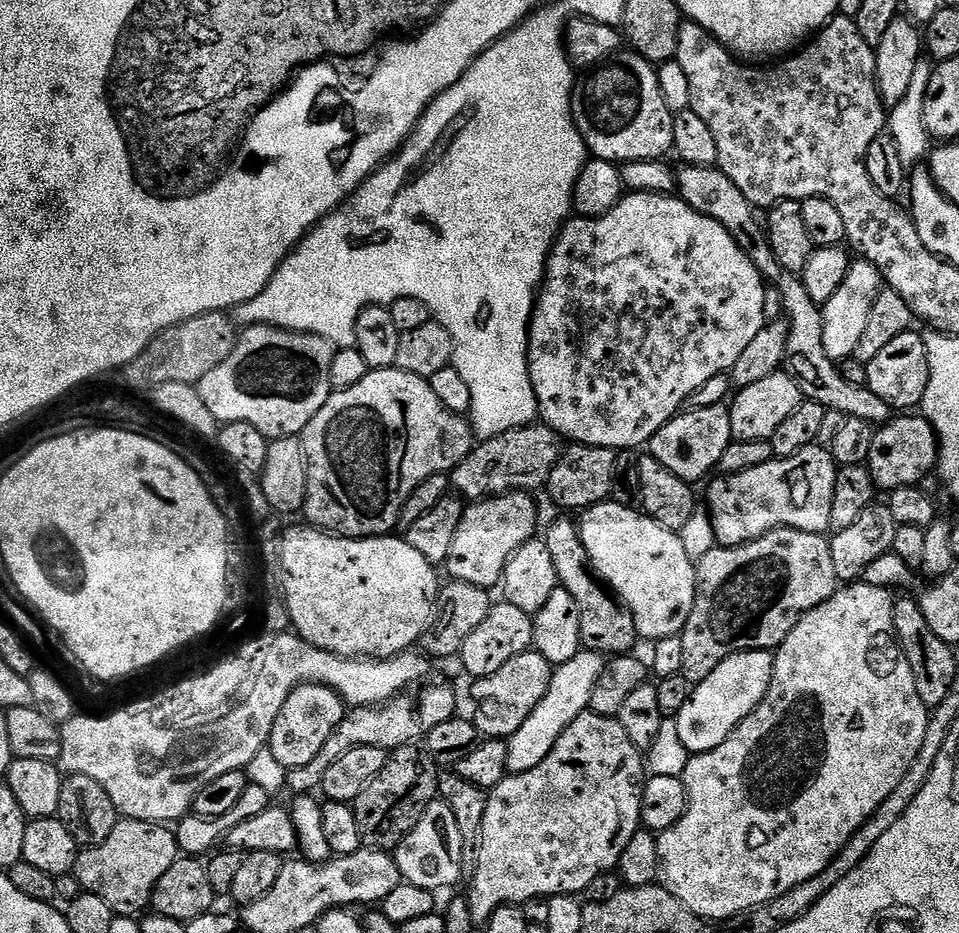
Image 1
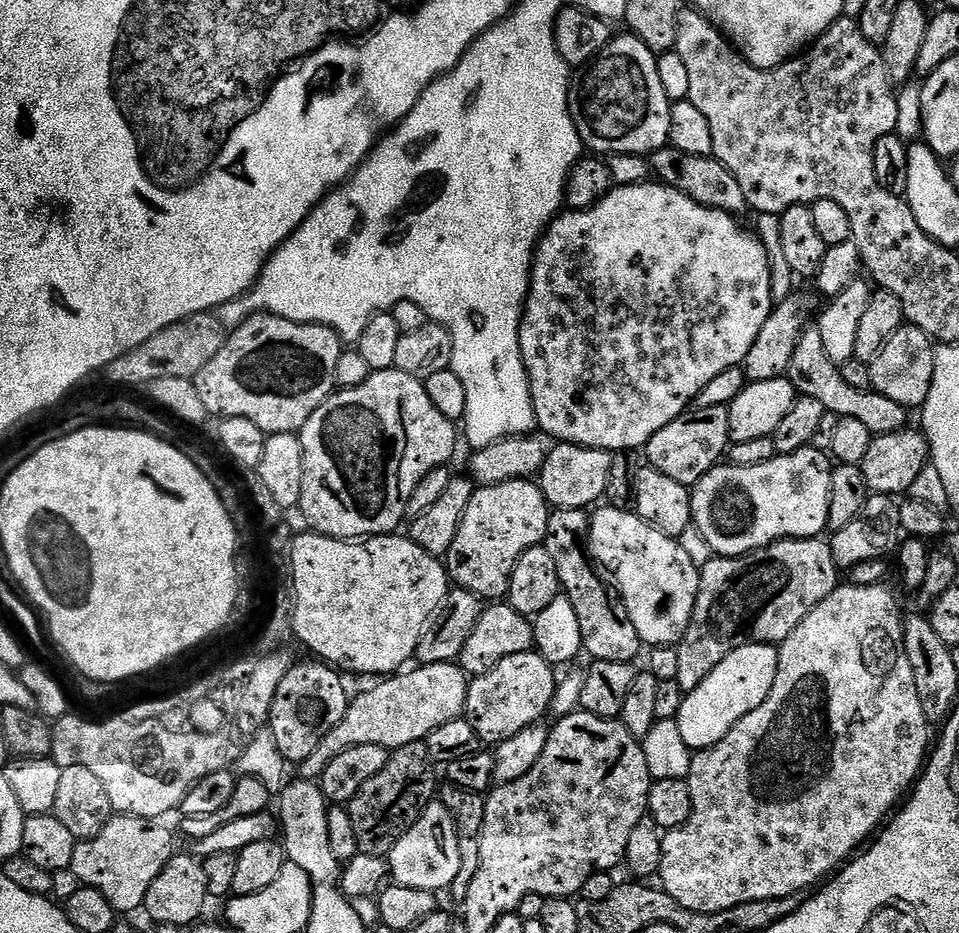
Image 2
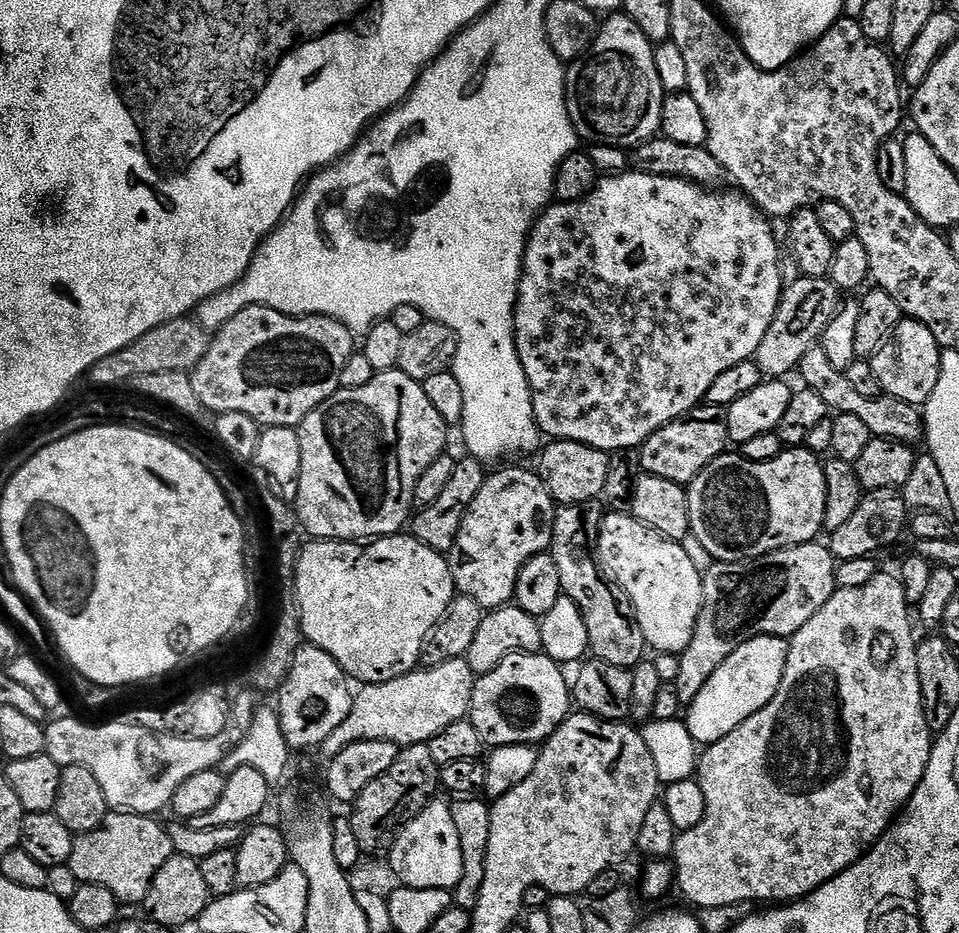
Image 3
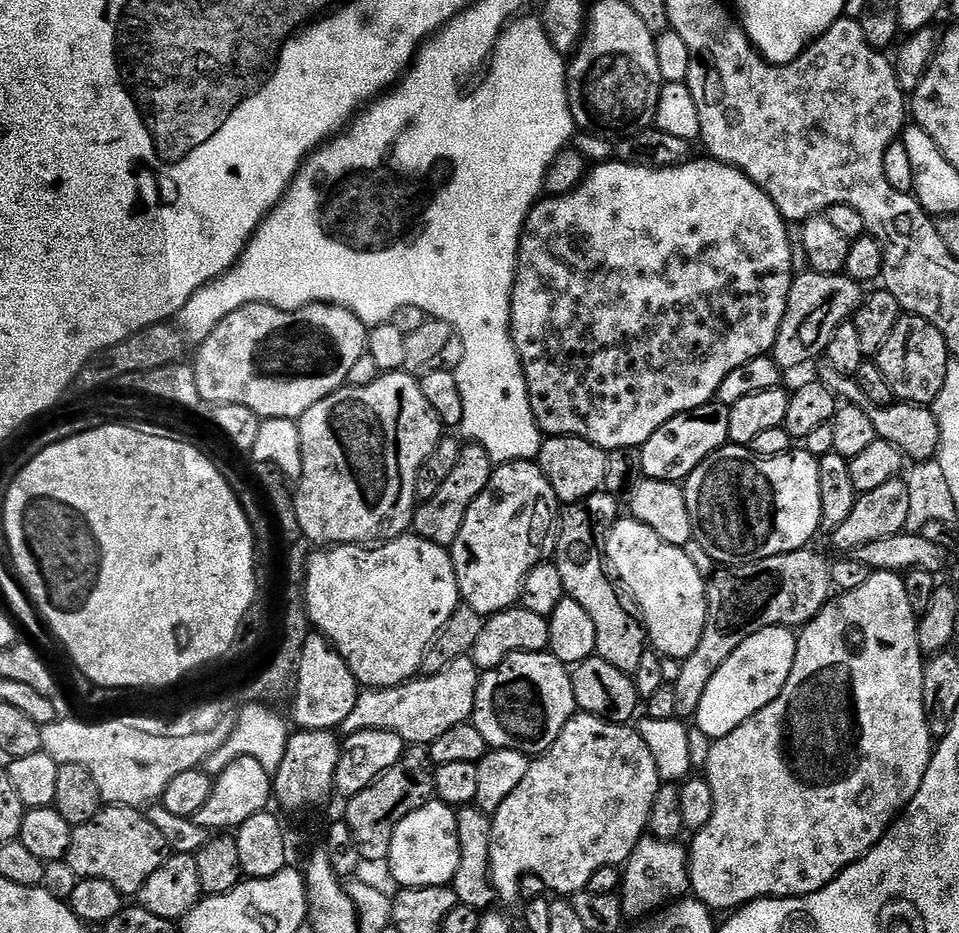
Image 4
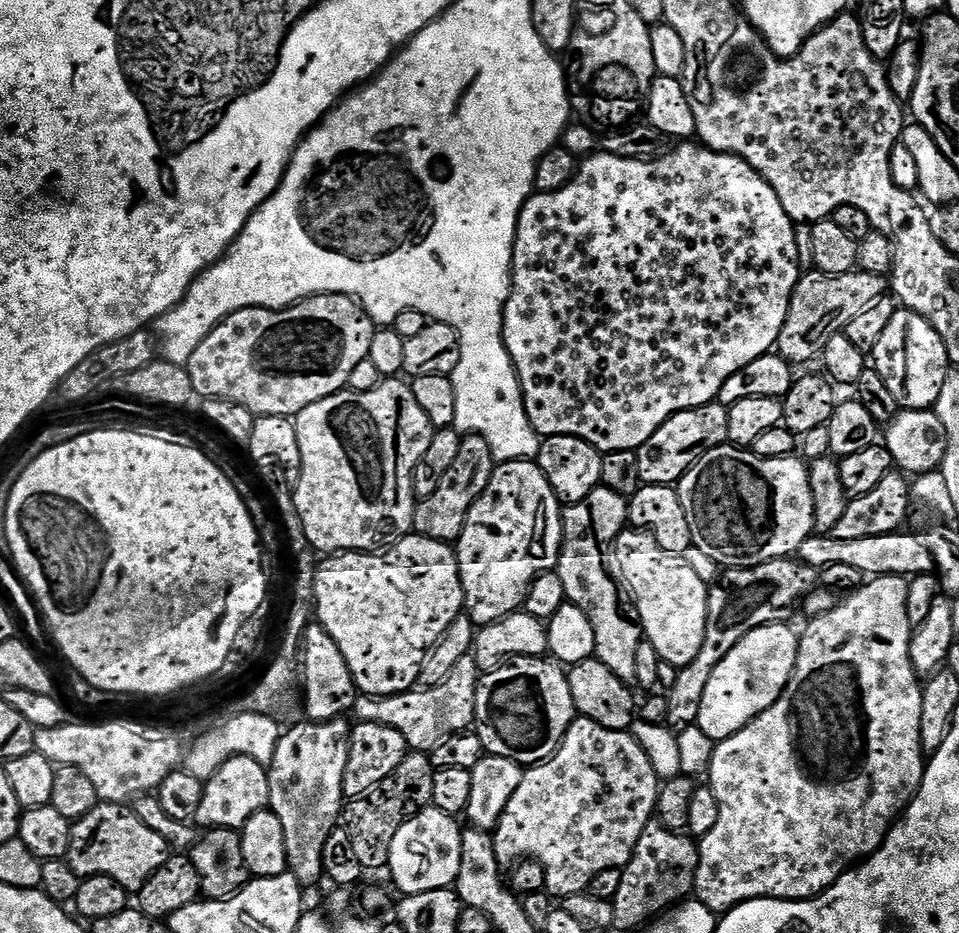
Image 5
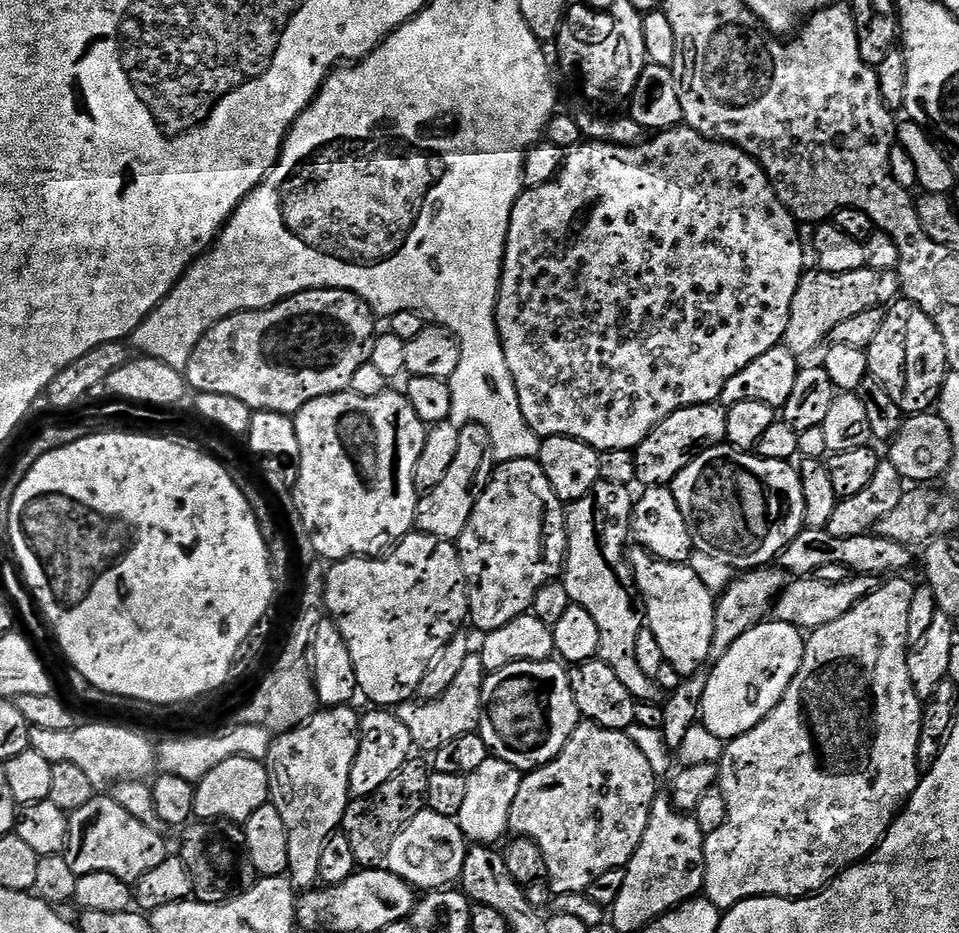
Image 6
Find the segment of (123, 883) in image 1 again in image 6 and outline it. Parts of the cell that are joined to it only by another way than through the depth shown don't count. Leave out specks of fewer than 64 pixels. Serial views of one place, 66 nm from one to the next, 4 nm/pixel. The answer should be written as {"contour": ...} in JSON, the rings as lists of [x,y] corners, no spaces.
{"contour":[[[98,794],[82,810],[74,810],[68,817],[68,851],[66,853],[70,862],[70,870],[74,870],[76,876],[85,876],[86,874],[115,874],[122,878],[127,884],[135,885],[137,880],[142,878],[149,870],[154,870],[154,866],[160,865],[164,859],[170,855],[170,848],[164,841],[165,837],[156,832],[150,826],[145,826],[138,822],[118,802],[114,802],[111,795]]]}

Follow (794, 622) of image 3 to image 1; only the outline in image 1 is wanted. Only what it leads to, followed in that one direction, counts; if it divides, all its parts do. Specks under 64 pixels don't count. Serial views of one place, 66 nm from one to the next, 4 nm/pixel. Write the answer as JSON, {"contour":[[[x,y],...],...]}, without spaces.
{"contour":[[[776,528],[762,538],[746,542],[742,546],[710,550],[706,558],[696,564],[696,597],[694,610],[680,636],[682,642],[682,675],[695,686],[706,679],[726,658],[741,652],[736,636],[749,640],[756,650],[775,650],[798,626],[798,622],[810,610],[822,606],[838,591],[834,574],[834,558],[830,558],[830,540],[818,532],[803,532],[793,528]]]}

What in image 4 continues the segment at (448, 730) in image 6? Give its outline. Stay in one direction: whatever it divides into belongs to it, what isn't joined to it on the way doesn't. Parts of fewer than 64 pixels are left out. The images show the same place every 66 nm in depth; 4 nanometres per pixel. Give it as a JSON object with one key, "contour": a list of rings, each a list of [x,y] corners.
{"contour":[[[467,655],[450,661],[433,676],[421,675],[393,688],[361,691],[358,702],[354,702],[354,710],[350,710],[350,718],[342,725],[343,731],[352,735],[368,730],[388,730],[398,734],[405,745],[430,745],[434,738],[446,734],[446,730],[471,721],[481,675],[471,655]]]}

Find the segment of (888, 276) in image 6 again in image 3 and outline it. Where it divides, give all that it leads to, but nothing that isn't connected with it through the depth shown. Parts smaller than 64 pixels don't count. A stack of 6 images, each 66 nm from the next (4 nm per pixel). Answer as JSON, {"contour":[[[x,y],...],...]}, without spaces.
{"contour":[[[800,276],[793,284],[791,281],[780,295],[774,322],[770,322],[770,330],[766,330],[766,338],[762,338],[762,346],[758,346],[754,357],[761,373],[768,378],[784,378],[787,372],[795,373],[802,358],[819,345],[826,326],[830,326],[841,307],[842,293],[832,285],[831,280]]]}

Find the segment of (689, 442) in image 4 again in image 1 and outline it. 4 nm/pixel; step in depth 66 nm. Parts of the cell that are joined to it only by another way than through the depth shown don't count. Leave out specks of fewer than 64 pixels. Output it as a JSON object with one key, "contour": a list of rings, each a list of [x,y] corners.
{"contour":[[[715,404],[706,406],[706,410],[677,412],[673,420],[666,422],[662,430],[649,438],[646,448],[652,457],[666,466],[666,470],[670,470],[670,474],[678,474],[678,478],[689,482],[697,482],[703,476],[711,477],[717,471],[722,453],[732,442],[728,408],[724,404]]]}

